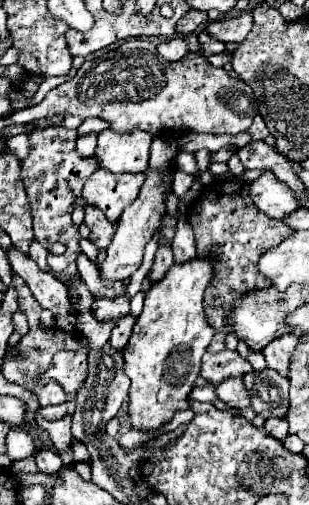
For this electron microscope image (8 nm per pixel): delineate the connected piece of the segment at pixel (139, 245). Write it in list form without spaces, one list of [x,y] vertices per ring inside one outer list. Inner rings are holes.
[[[146,170],[146,182],[138,194],[138,198],[122,212],[120,216],[120,222],[118,222],[118,230],[108,246],[108,256],[104,260],[104,264],[100,266],[100,272],[106,280],[124,280],[124,278],[130,278],[136,268],[140,266],[142,262],[142,252],[144,252],[144,246],[146,242],[152,238],[154,230],[158,228],[158,222],[160,222],[160,216],[166,212],[166,204],[164,204],[164,186],[162,186],[162,180],[160,180],[160,174],[156,170]]]

